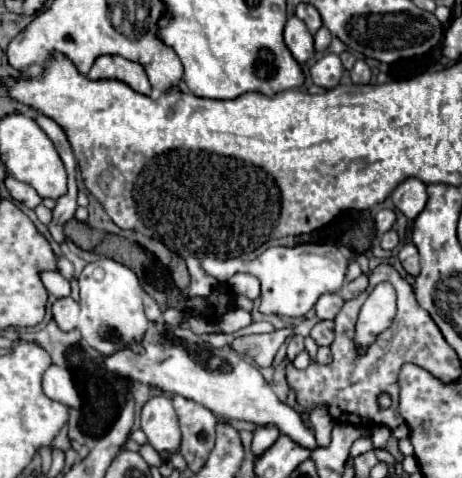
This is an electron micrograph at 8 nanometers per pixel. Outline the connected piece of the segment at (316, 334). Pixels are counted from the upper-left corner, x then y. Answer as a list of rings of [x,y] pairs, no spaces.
[[[320,320],[310,330],[310,336],[316,340],[318,346],[330,346],[334,342],[334,322],[332,320]]]

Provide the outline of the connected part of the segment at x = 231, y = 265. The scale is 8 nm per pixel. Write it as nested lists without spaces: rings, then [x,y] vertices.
[[[300,244],[294,248],[268,248],[264,254],[260,254],[252,262],[240,262],[240,260],[216,260],[216,258],[204,258],[200,262],[202,270],[208,276],[214,276],[220,282],[228,282],[234,272],[250,272],[260,280],[262,296],[260,296],[260,312],[262,314],[278,314],[288,318],[302,318],[322,294],[334,294],[340,292],[348,268],[346,256],[340,252],[334,244]]]

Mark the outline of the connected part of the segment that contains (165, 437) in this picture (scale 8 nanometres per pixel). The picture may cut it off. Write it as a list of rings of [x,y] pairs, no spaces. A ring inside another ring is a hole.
[[[152,396],[144,404],[140,412],[140,428],[162,458],[168,458],[170,454],[178,452],[180,426],[170,396]]]

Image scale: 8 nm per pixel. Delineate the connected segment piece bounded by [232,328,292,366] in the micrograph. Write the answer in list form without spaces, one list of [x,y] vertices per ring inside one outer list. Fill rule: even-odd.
[[[292,328],[284,330],[274,330],[270,334],[250,334],[250,336],[240,336],[232,342],[232,348],[238,354],[248,354],[254,358],[258,366],[270,366],[274,360],[274,354],[278,352],[280,344],[292,334]]]

